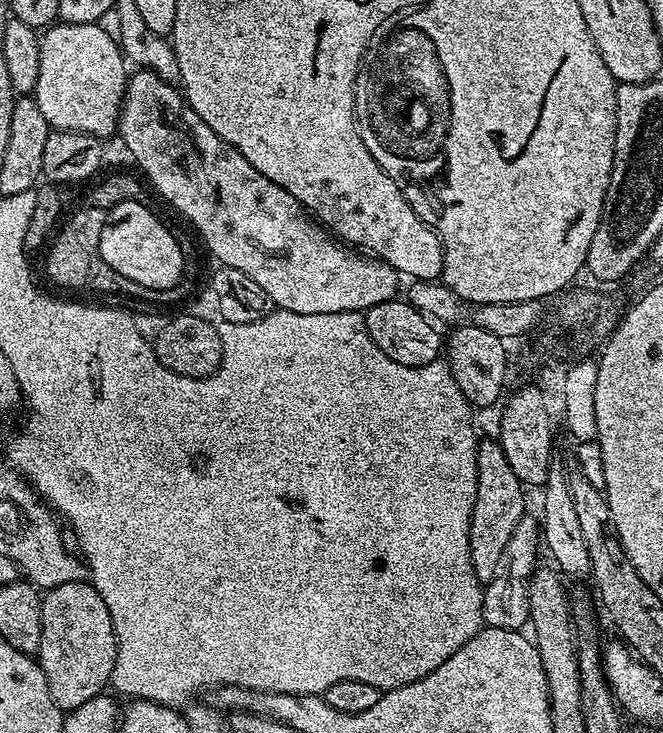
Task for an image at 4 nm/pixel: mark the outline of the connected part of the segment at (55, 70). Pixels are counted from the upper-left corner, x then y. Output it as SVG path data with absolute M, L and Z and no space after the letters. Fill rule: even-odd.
M56 22L51 25L40 36L40 65L38 66L38 86L36 87L34 98L38 102L38 110L42 110L42 114L46 117L46 122L53 129L62 132L85 132L91 136L99 136L101 138L107 138L108 135L115 133L117 131L120 122L120 108L124 104L124 90L128 87L128 82L130 79L130 72L126 67L126 59L119 43L114 38L110 38L105 31L99 28L97 23L86 24L83 26L69 26L63 22Z

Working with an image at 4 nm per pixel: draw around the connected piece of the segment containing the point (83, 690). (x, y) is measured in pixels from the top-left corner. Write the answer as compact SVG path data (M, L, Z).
M84 580L47 589L40 601L40 609L42 638L38 663L46 674L50 698L54 698L65 713L70 713L109 687L116 665L116 635L110 610L106 610L106 602L102 602L102 594L98 594L96 587Z

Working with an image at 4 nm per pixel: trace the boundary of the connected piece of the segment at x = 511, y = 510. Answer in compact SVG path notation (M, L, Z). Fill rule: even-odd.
M481 439L476 446L476 473L478 474L478 494L472 511L470 522L470 566L474 566L474 574L481 582L494 578L494 570L498 570L498 562L502 558L502 549L510 542L510 534L514 534L514 526L526 515L524 508L525 485L521 484L518 474L510 470L510 462L506 462L506 454L502 450L499 439Z

